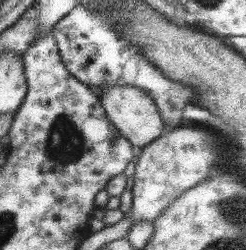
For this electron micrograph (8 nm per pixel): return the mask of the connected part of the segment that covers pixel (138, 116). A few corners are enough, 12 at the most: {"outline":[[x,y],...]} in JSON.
{"outline":[[138,88],[100,92],[108,121],[142,148],[166,128]]}

